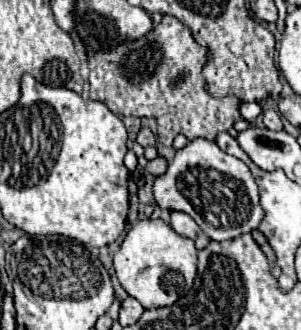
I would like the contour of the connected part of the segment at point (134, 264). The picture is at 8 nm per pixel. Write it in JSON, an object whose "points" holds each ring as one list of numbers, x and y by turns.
{"points":[[150,218,140,220,130,228,114,256,118,282,148,310,170,306,192,288,196,276,196,252,194,242,176,234,166,222]]}

